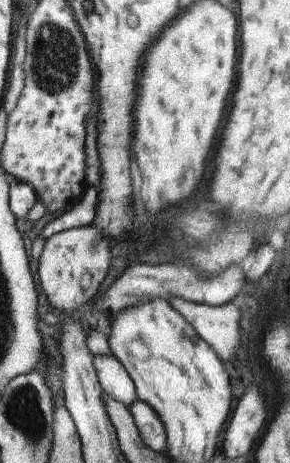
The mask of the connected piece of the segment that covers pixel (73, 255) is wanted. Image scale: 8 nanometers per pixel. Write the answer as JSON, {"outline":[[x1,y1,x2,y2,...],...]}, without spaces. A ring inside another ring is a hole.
{"outline":[[91,223,50,235,43,242,37,261,37,279,49,306,71,312,93,299,109,269,110,243]]}

